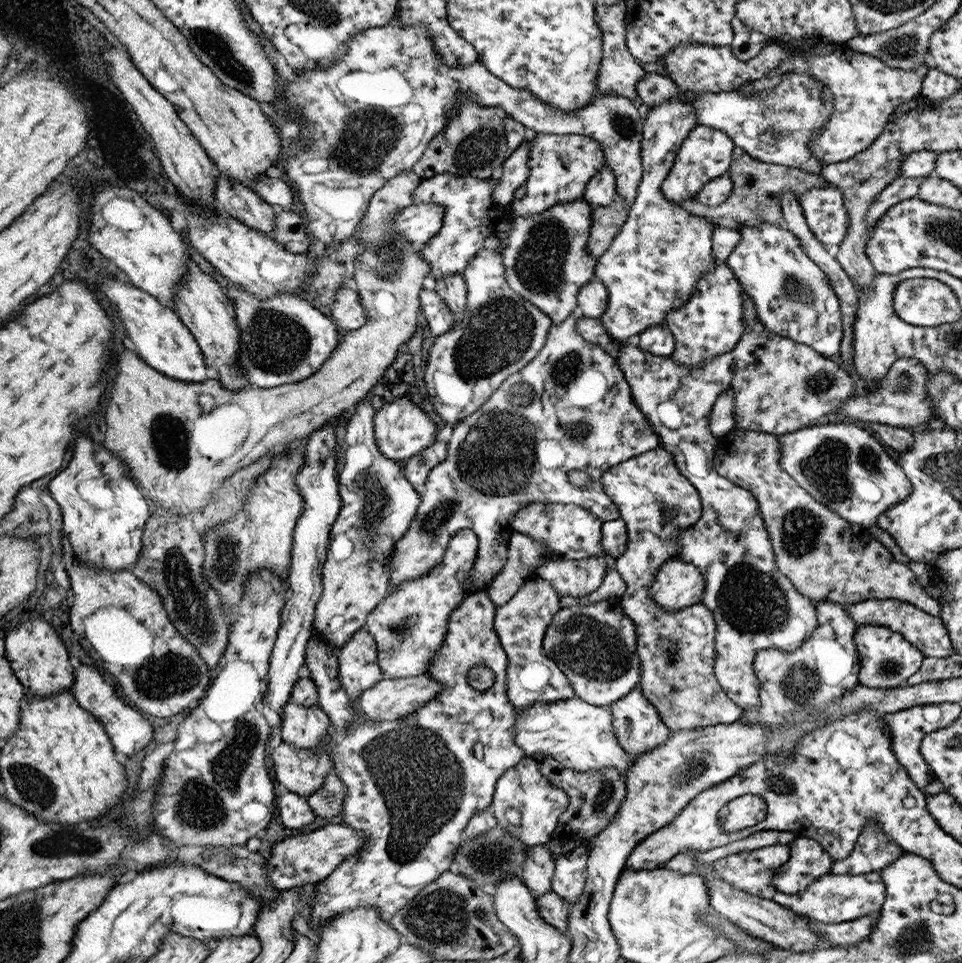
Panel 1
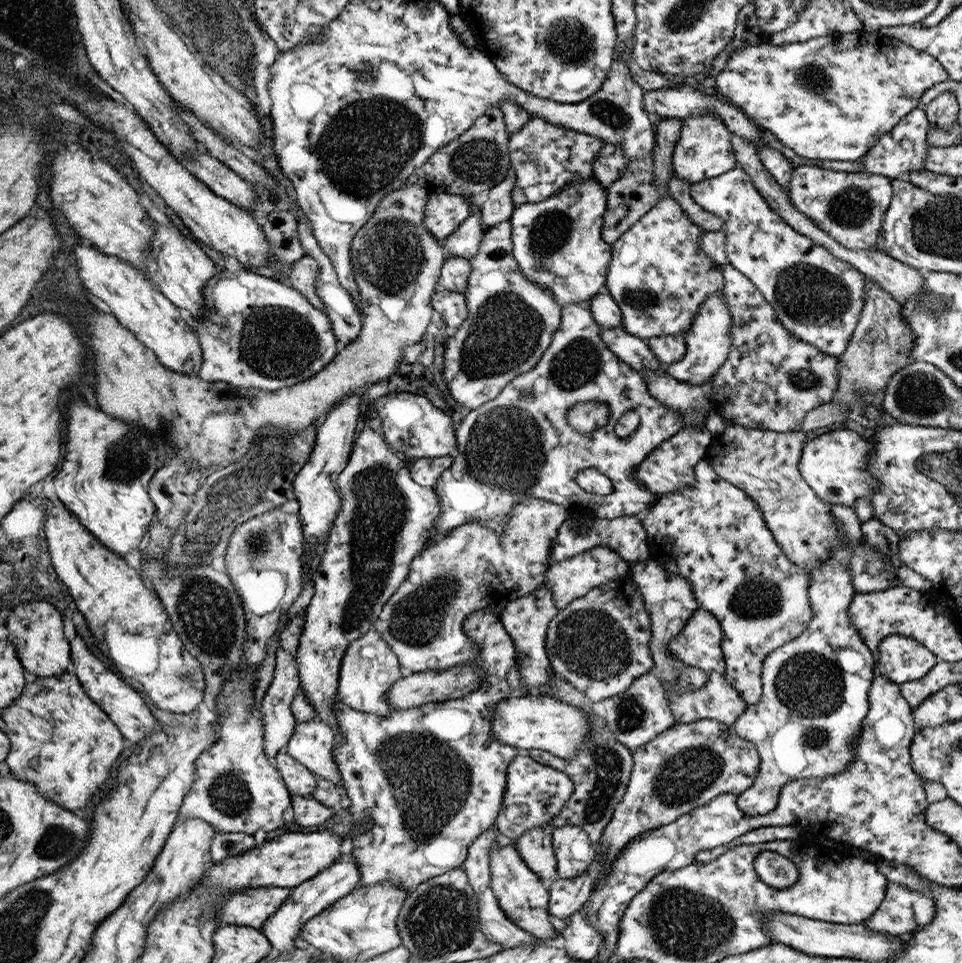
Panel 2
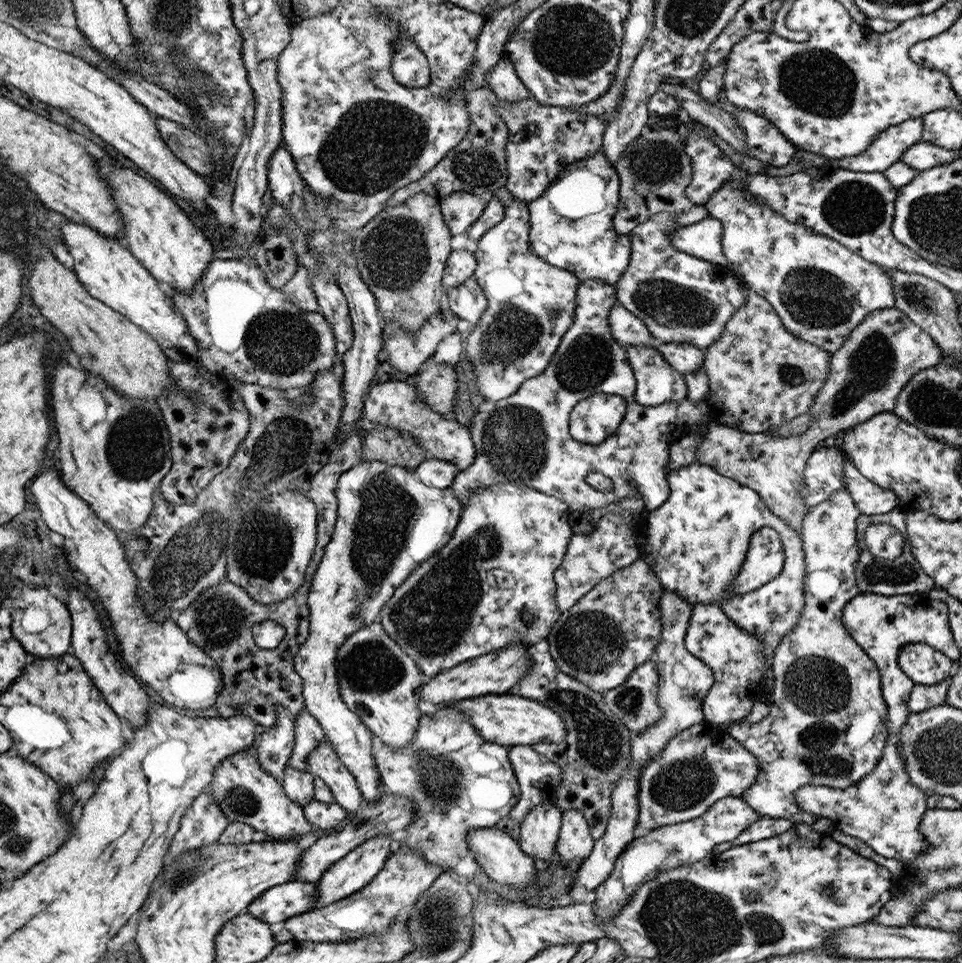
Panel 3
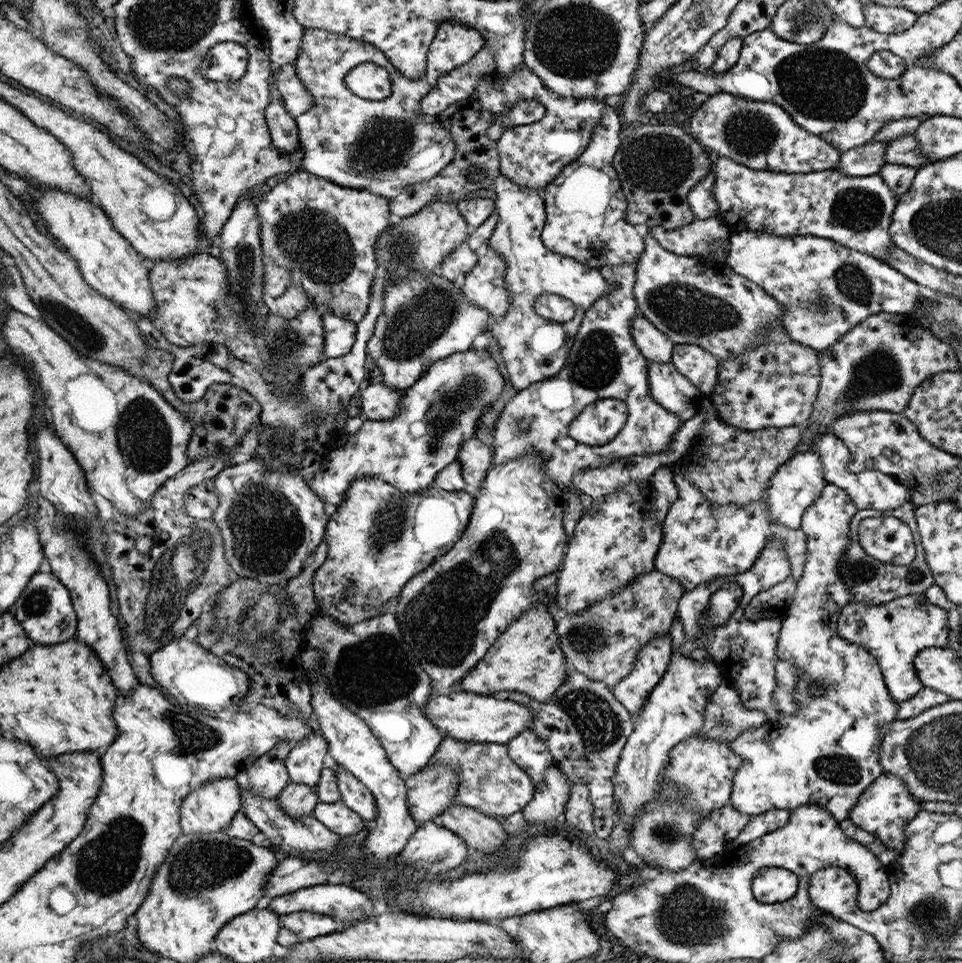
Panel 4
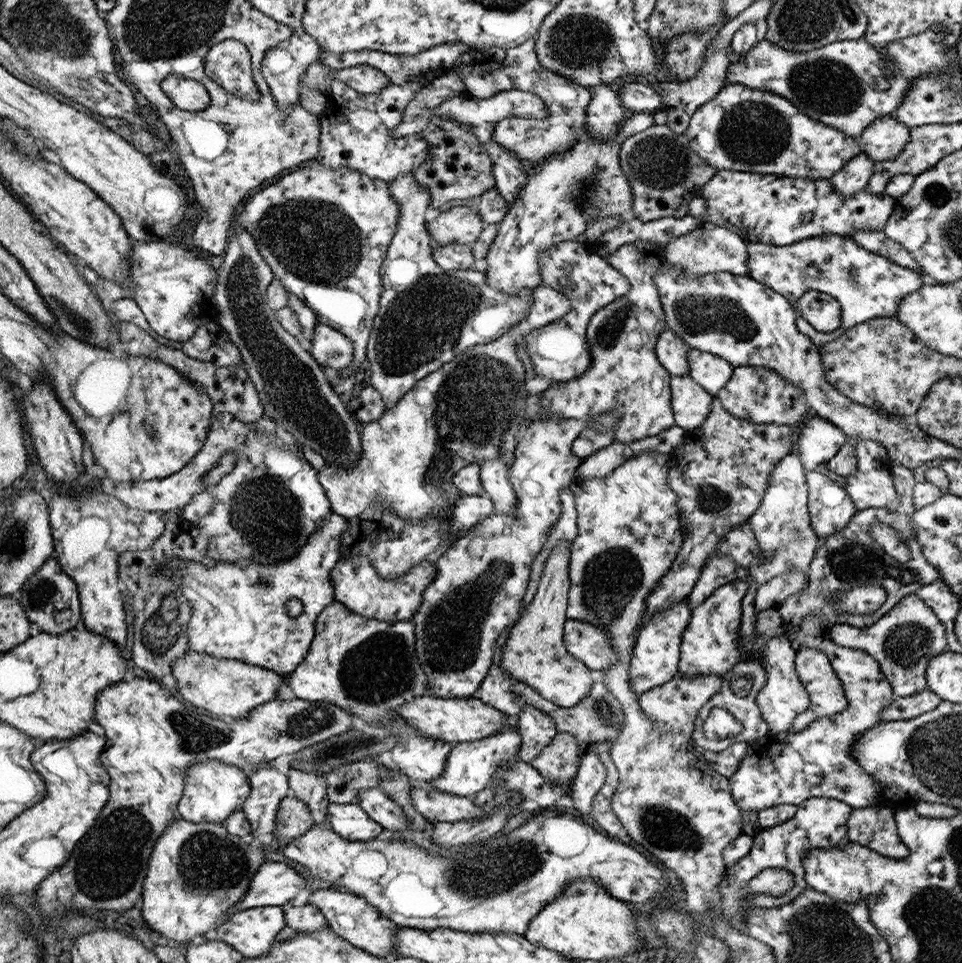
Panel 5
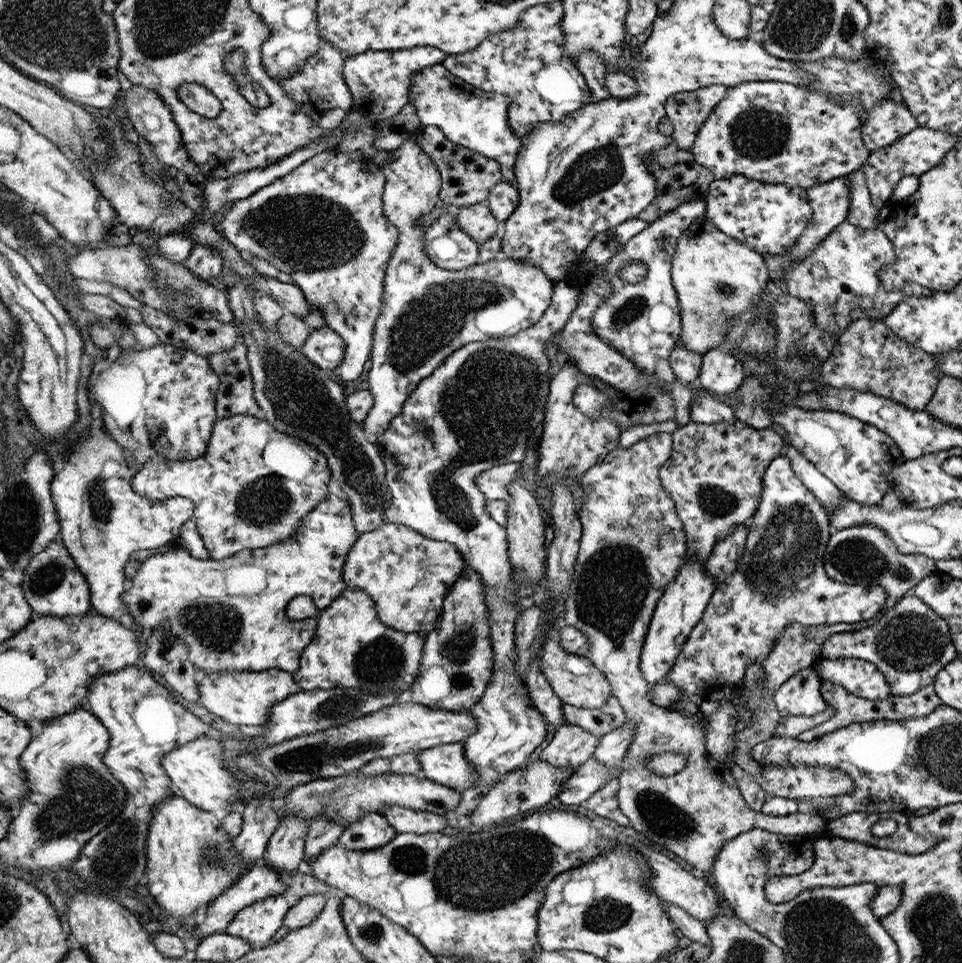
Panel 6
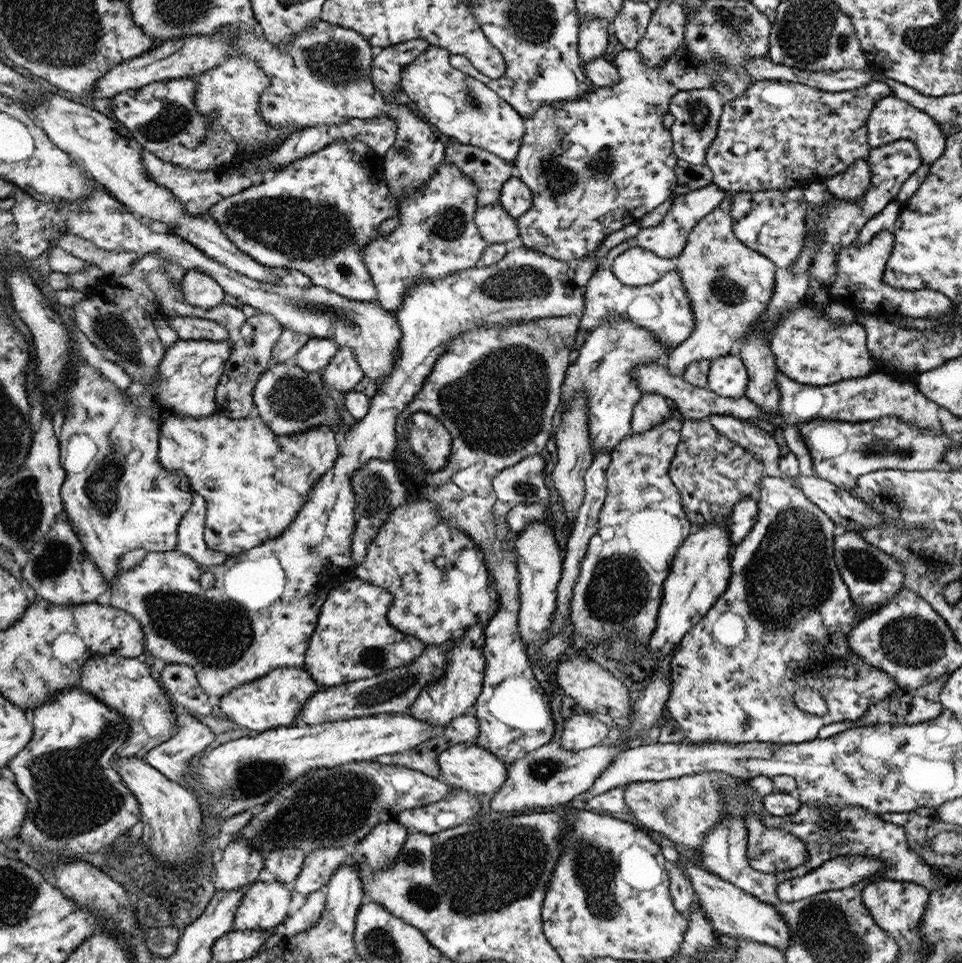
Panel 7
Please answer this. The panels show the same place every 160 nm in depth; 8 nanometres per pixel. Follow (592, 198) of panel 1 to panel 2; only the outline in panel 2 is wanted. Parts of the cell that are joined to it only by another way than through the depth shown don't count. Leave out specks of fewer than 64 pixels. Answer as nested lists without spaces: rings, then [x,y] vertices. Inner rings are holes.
[[[605,143],[594,162],[594,179],[607,190],[616,180],[624,176],[626,164],[621,146]]]

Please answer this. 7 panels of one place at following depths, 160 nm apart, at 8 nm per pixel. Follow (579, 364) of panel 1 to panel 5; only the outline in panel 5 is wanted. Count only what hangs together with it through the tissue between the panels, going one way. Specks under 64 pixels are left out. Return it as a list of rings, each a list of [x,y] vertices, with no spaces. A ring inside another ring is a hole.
[[[634,241],[632,244],[624,245],[607,261],[611,263],[620,274],[623,274],[631,283],[630,292],[620,297],[618,301],[612,301],[610,305],[604,306],[591,320],[587,326],[587,339],[590,343],[591,355],[594,361],[591,368],[583,376],[574,381],[552,382],[552,384],[538,395],[528,398],[528,410],[525,420],[534,422],[539,417],[541,410],[547,414],[559,414],[562,418],[572,418],[584,424],[598,414],[604,414],[608,410],[614,410],[620,418],[615,429],[607,434],[596,433],[593,429],[582,429],[572,444],[572,454],[578,458],[591,457],[600,449],[610,446],[615,442],[634,442],[643,438],[656,436],[664,430],[671,429],[675,425],[675,413],[672,403],[671,373],[662,365],[657,357],[656,344],[658,338],[666,330],[667,312],[664,312],[662,295],[659,294],[658,283],[655,282],[656,274],[666,264],[666,247],[660,247],[656,243]]]

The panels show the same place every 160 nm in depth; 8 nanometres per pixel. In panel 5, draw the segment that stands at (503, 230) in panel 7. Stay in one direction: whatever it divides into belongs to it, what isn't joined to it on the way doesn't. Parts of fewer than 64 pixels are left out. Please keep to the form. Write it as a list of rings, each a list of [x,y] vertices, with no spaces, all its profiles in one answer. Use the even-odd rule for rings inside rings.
[[[456,204],[450,210],[434,218],[428,229],[433,244],[446,246],[448,244],[473,244],[478,241],[484,228],[483,216],[476,207],[459,206]]]

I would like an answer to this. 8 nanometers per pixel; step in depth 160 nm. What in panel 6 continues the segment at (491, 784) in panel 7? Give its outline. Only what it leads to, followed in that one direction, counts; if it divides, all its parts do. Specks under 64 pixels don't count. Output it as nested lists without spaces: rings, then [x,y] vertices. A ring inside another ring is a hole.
[[[463,742],[423,750],[417,754],[417,758],[423,778],[434,779],[436,783],[458,792],[477,788],[475,782],[479,780],[479,771],[465,757]]]

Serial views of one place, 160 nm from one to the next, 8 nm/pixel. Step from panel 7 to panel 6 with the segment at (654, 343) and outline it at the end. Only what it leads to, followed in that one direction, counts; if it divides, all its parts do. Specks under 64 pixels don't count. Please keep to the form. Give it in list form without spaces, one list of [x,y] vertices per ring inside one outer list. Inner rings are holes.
[[[573,360],[564,361],[563,368],[551,378],[550,398],[548,398],[548,406],[546,406],[545,429],[543,436],[539,438],[539,445],[536,447],[538,453],[536,474],[540,478],[546,475],[554,475],[554,480],[561,476],[568,476],[576,480],[583,472],[603,462],[606,455],[617,448],[622,430],[613,420],[586,416],[573,405],[573,390],[582,383],[593,384],[597,386],[597,389],[608,390],[611,399],[626,396],[626,393],[618,393],[617,388],[610,384],[605,384],[597,378],[591,378],[591,376],[585,376]]]

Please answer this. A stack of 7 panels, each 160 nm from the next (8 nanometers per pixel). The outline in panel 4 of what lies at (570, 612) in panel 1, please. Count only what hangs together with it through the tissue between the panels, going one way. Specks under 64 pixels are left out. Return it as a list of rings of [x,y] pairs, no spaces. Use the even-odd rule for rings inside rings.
[[[656,570],[639,574],[622,593],[616,593],[607,600],[588,606],[587,609],[570,614],[561,614],[557,619],[557,630],[560,647],[567,656],[568,665],[574,671],[602,682],[606,687],[619,685],[623,678],[628,677],[638,661],[639,653],[655,638],[662,638],[669,633],[673,619],[678,614],[679,600],[684,594],[683,586],[671,576]]]

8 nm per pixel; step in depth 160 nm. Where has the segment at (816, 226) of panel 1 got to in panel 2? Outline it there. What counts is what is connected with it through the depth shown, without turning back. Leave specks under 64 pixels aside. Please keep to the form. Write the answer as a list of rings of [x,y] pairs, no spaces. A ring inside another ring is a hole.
[[[828,164],[822,168],[801,165],[794,168],[790,185],[785,191],[796,210],[848,252],[876,248],[884,253],[881,224],[892,201],[892,179],[878,174],[840,172]]]

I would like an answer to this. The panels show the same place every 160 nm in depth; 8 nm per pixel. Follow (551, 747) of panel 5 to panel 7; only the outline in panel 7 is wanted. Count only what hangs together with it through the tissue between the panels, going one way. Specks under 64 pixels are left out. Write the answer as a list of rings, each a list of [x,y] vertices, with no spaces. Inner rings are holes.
[[[579,711],[564,722],[564,730],[562,730],[559,742],[562,742],[562,747],[567,747],[568,750],[584,750],[600,744],[608,736],[608,733],[609,728],[606,724],[602,724],[594,718],[589,718],[583,711]]]

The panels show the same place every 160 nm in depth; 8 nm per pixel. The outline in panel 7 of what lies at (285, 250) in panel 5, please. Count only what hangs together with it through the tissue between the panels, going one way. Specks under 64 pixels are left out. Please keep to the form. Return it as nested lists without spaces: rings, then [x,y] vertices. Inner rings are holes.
[[[339,140],[333,142],[314,154],[309,154],[304,158],[300,158],[291,162],[288,166],[283,166],[278,173],[258,186],[252,186],[248,190],[242,190],[239,194],[232,197],[224,198],[218,202],[212,209],[208,210],[206,216],[210,216],[216,224],[222,229],[240,252],[248,254],[250,258],[264,266],[276,268],[283,267],[288,269],[296,269],[310,277],[312,285],[323,286],[344,298],[357,300],[358,302],[375,302],[378,297],[378,291],[375,289],[375,281],[371,277],[370,271],[367,269],[366,263],[363,261],[362,255],[364,247],[368,247],[370,243],[379,238],[378,227],[387,219],[399,215],[398,200],[391,194],[390,186],[388,186],[386,172],[383,170],[383,157],[379,156],[366,142],[359,140]],[[340,348],[331,363],[321,374],[325,383],[332,386],[338,395],[356,390],[366,372],[359,365],[358,357],[350,348]]]

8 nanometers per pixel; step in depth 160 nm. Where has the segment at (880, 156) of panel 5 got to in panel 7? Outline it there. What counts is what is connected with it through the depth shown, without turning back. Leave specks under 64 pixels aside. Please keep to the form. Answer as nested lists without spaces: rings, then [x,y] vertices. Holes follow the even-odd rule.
[[[894,95],[881,98],[868,112],[867,117],[867,141],[871,148],[888,144],[889,142],[908,139],[915,142],[921,152],[924,163],[931,163],[940,158],[945,147],[946,135],[940,130],[939,124],[922,110],[912,108],[907,102],[903,102]]]

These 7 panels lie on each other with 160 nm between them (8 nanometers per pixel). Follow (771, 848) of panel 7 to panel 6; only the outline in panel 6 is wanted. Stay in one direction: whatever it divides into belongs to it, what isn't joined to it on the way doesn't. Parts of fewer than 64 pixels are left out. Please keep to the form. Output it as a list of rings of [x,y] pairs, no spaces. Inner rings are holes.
[[[656,433],[630,448],[617,445],[603,462],[592,466],[574,480],[574,491],[580,501],[579,518],[583,532],[579,542],[578,560],[575,562],[574,580],[564,602],[566,624],[583,631],[590,639],[591,653],[588,658],[610,680],[613,694],[623,704],[626,721],[634,723],[634,740],[621,760],[623,772],[617,778],[620,812],[627,815],[632,828],[644,834],[653,846],[670,850],[678,858],[692,864],[694,869],[702,870],[707,885],[718,889],[711,870],[725,842],[752,829],[792,836],[818,832],[827,822],[822,816],[804,810],[788,816],[768,816],[750,809],[740,794],[731,769],[713,759],[707,750],[706,737],[700,728],[699,719],[682,711],[657,707],[648,699],[650,686],[641,668],[644,641],[659,598],[675,580],[687,555],[686,529],[677,513],[675,499],[663,485],[661,477],[662,468],[671,459],[673,452],[671,433]],[[663,752],[687,754],[687,765],[672,776],[656,774],[645,764],[653,754]]]

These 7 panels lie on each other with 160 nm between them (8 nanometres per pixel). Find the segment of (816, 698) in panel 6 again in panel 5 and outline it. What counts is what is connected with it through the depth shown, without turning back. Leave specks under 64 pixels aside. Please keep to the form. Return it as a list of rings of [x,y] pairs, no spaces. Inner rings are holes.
[[[783,635],[765,640],[765,643],[759,648],[757,658],[761,658],[761,656],[764,656],[764,660],[766,660],[768,680],[766,680],[764,688],[758,692],[756,704],[760,707],[762,717],[768,724],[769,733],[773,735],[787,733],[799,714],[803,713],[812,703],[812,698],[808,695],[808,690],[804,687],[804,682],[795,668],[798,652],[791,646],[791,641],[786,635]]]

